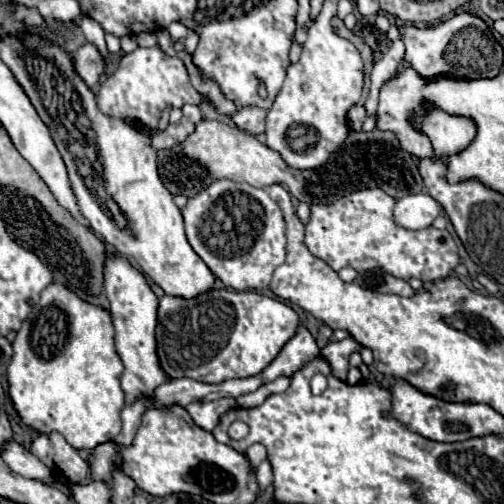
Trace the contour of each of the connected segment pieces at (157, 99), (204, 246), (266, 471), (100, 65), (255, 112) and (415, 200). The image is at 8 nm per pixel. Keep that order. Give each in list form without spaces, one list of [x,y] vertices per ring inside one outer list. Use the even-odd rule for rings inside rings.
[[[137,47],[121,57],[121,63],[109,79],[99,87],[97,105],[105,115],[135,121],[143,129],[157,129],[159,117],[165,107],[181,107],[183,103],[199,105],[203,97],[191,87],[183,61],[165,55],[159,47]]]
[[[217,179],[189,199],[183,219],[189,245],[225,287],[263,291],[269,287],[275,267],[285,261],[285,219],[283,215],[253,215],[253,187],[247,183]]]
[[[265,459],[256,472],[257,484],[262,494],[273,482],[273,473],[268,459]]]
[[[85,43],[79,51],[75,51],[73,63],[75,63],[75,69],[79,71],[79,75],[83,77],[83,81],[89,87],[95,87],[99,83],[101,75],[105,73],[103,55],[99,53],[99,49],[93,43]]]
[[[243,107],[231,119],[235,125],[251,135],[261,135],[265,131],[265,111],[259,107]]]
[[[427,193],[407,195],[395,205],[395,221],[407,229],[429,227],[441,213],[441,205]]]

